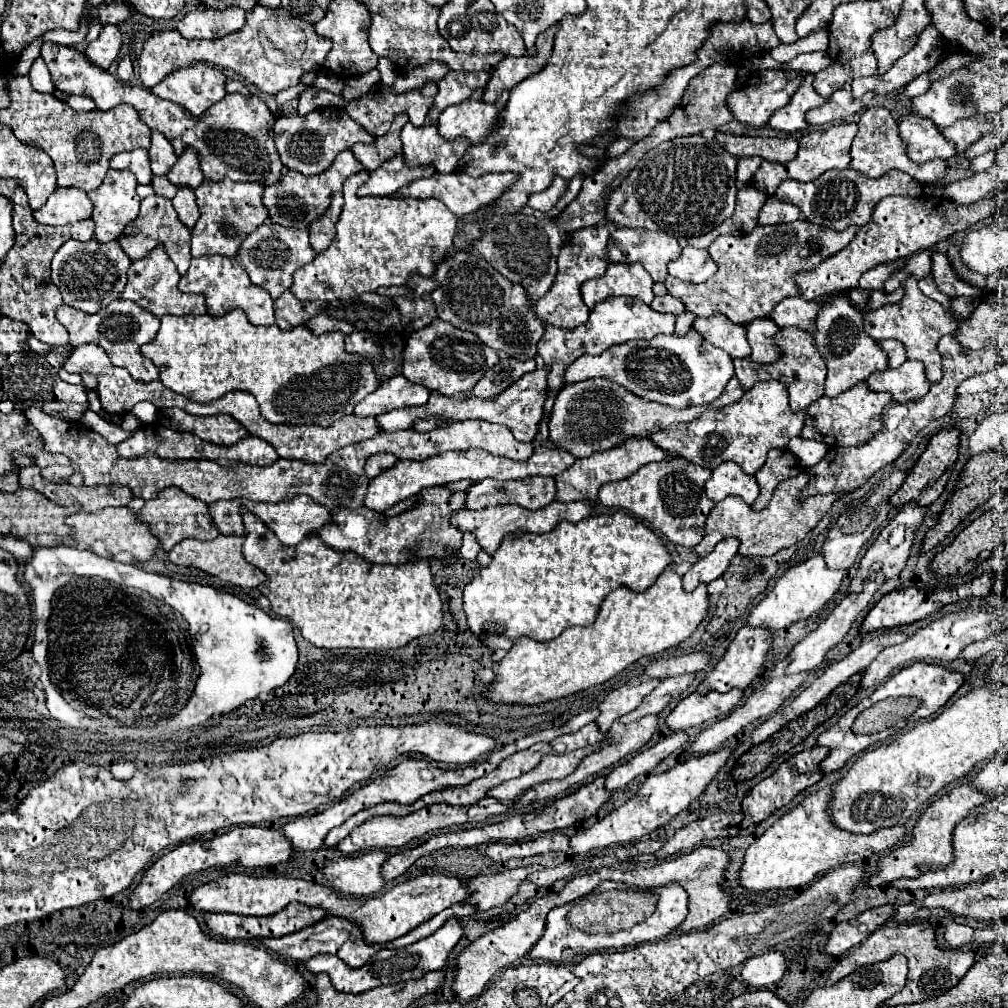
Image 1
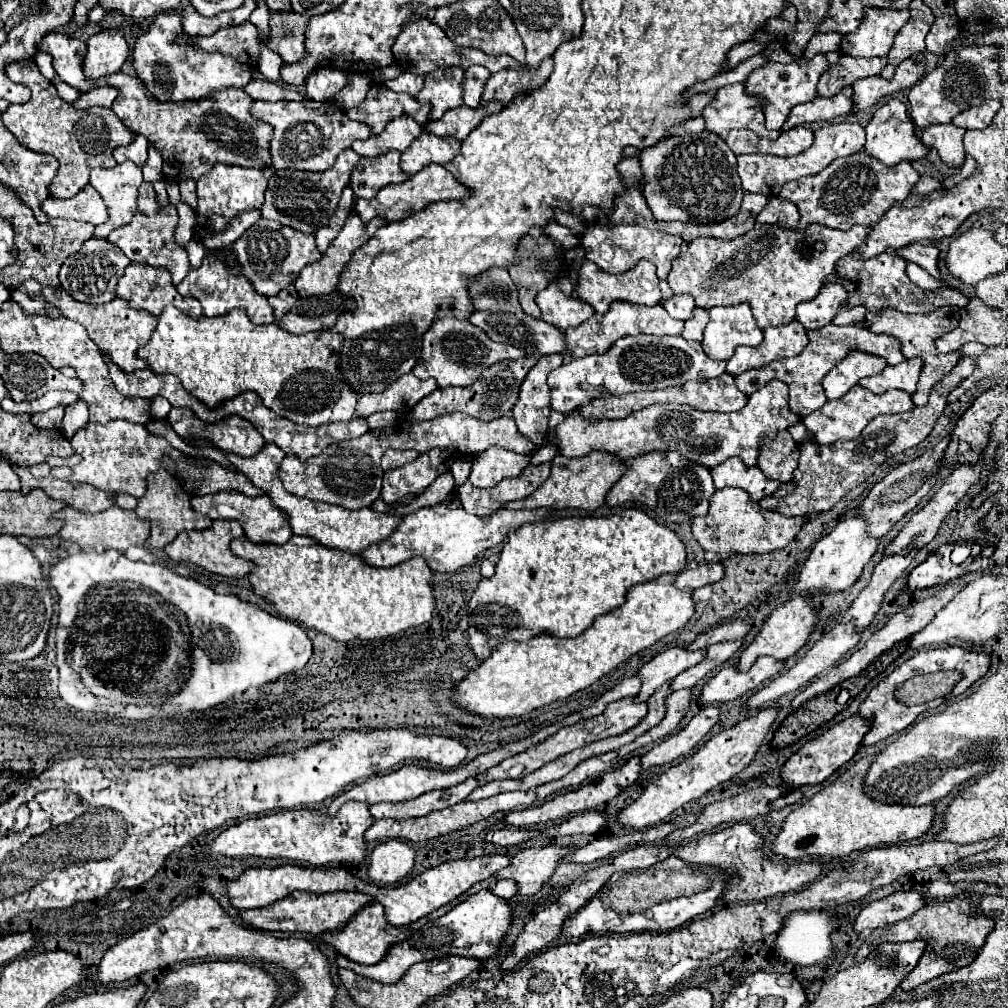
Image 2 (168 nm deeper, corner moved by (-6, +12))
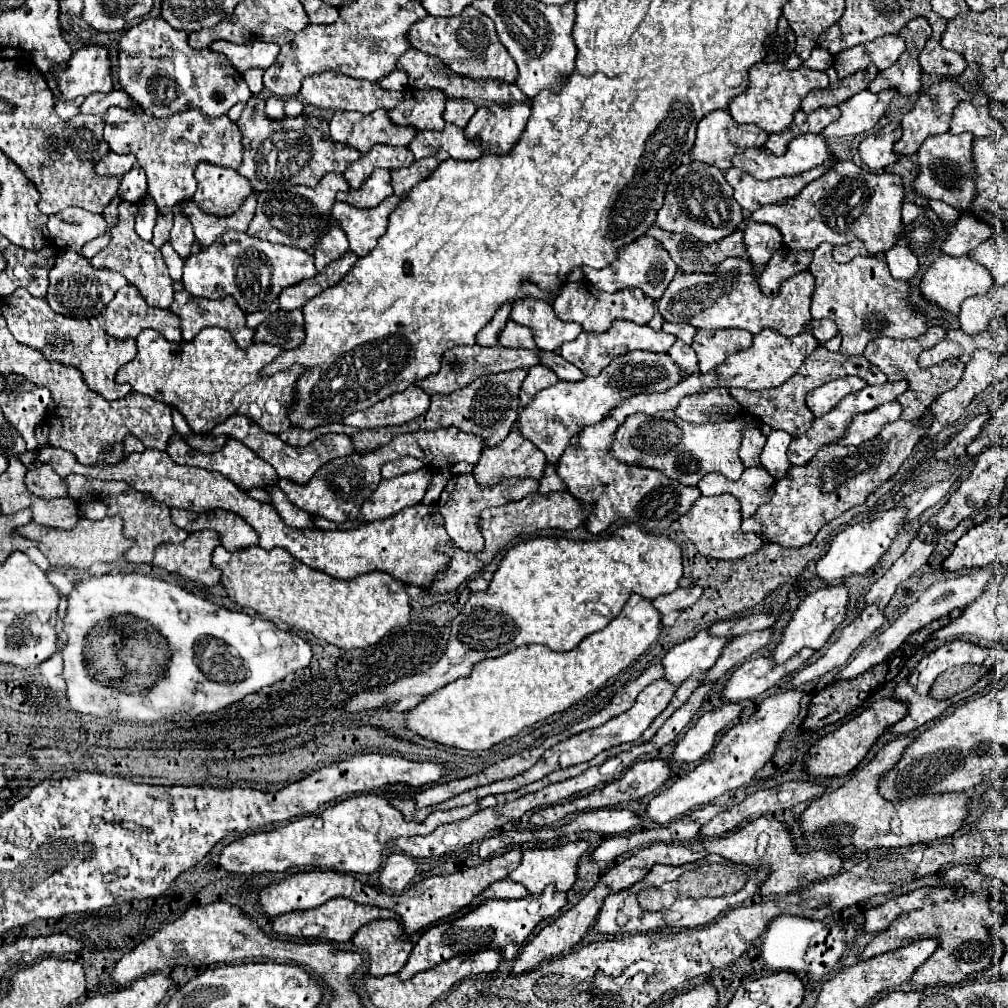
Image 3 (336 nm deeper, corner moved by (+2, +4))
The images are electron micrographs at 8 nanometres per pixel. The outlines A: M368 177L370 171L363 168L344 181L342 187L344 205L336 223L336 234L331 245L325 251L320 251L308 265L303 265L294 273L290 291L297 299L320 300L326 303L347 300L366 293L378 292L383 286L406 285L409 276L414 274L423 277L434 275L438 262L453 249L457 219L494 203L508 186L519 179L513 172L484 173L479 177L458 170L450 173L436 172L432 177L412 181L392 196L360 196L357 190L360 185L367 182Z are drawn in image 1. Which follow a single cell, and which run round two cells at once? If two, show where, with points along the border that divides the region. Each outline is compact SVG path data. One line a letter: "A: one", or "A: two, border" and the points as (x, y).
A: two, border (392, 196), (413, 196), (417, 199), (433, 196), (439, 199), (457, 218)

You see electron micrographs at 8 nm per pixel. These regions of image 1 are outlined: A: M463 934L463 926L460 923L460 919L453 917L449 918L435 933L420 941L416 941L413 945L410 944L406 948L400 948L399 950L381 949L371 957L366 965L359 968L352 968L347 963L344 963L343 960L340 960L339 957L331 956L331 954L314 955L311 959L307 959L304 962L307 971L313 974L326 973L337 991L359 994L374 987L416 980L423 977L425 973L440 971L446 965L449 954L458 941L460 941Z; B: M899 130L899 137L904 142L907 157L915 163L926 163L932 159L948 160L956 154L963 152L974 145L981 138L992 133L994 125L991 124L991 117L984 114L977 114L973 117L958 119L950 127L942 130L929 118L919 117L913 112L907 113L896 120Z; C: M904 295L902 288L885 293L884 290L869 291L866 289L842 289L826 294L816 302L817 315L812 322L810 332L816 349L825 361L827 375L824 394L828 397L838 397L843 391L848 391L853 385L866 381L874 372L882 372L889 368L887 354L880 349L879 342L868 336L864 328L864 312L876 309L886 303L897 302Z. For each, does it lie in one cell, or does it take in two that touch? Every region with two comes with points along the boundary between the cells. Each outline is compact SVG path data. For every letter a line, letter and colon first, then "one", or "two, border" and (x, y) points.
A: one
B: two, border (940, 130), (952, 142), (956, 153)
C: two, border (853, 288), (850, 292), (850, 299), (863, 312)

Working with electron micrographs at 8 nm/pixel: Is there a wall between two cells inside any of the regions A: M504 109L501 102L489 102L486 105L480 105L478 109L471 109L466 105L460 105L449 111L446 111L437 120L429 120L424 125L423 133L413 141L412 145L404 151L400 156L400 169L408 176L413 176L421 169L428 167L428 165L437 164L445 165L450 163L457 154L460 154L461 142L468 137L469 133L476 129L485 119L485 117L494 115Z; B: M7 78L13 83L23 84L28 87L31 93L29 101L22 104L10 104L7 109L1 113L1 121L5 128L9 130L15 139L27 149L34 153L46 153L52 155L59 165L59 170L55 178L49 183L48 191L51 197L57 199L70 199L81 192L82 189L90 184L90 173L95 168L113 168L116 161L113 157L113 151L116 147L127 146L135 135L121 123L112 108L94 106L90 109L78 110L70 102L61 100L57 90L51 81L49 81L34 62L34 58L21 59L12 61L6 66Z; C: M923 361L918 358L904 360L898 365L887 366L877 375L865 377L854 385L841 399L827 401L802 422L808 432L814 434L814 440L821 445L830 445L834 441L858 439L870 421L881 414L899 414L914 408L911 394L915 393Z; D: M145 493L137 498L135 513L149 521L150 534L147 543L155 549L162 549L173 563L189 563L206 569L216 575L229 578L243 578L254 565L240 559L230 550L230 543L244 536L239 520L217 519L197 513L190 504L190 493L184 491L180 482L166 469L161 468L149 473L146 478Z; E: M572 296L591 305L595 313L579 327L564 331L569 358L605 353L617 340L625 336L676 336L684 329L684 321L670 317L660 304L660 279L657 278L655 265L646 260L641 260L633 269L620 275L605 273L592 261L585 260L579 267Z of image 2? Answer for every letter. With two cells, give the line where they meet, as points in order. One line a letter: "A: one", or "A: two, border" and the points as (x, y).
A: two, border (423, 130), (440, 136), (453, 136), (460, 142)
B: one
C: two, border (858, 385), (876, 394), (884, 392), (888, 388), (900, 388), (910, 394)
D: two, border (213, 520), (203, 530), (182, 530), (162, 549)
E: two, border (659, 304), (646, 305), (630, 303), (627, 300), (617, 300), (605, 312), (595, 313)

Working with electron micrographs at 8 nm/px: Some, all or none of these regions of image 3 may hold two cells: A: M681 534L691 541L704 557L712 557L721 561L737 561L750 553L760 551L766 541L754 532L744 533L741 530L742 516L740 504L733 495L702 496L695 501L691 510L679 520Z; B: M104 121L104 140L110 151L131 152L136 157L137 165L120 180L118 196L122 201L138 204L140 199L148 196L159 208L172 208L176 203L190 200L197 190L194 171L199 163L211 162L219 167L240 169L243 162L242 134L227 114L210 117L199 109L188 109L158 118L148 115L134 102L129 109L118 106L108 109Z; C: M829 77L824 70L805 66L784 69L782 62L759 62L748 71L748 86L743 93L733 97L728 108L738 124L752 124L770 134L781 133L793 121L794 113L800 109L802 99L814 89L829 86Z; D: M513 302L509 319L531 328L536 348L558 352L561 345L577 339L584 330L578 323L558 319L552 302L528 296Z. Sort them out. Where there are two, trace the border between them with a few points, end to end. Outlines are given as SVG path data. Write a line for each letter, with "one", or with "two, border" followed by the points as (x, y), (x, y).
A: one
B: two, border (137, 165), (145, 173), (147, 195)
C: one
D: one

